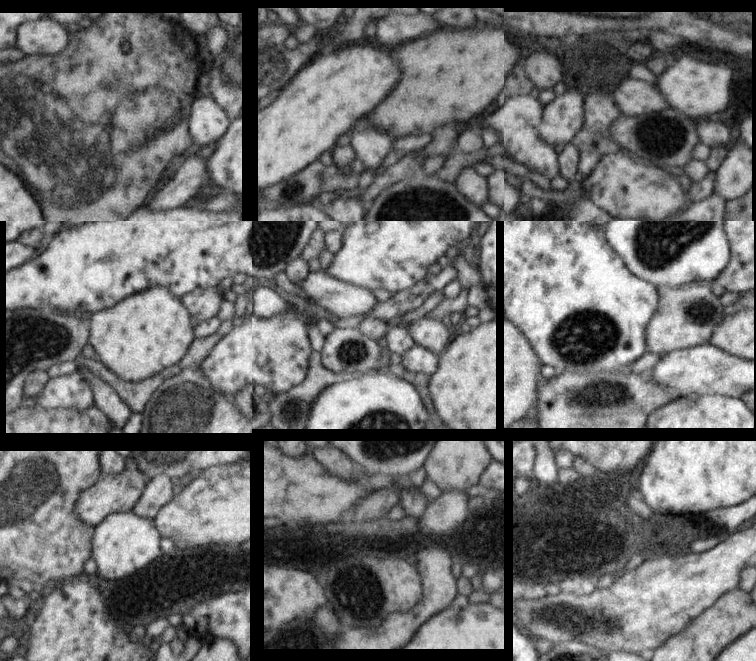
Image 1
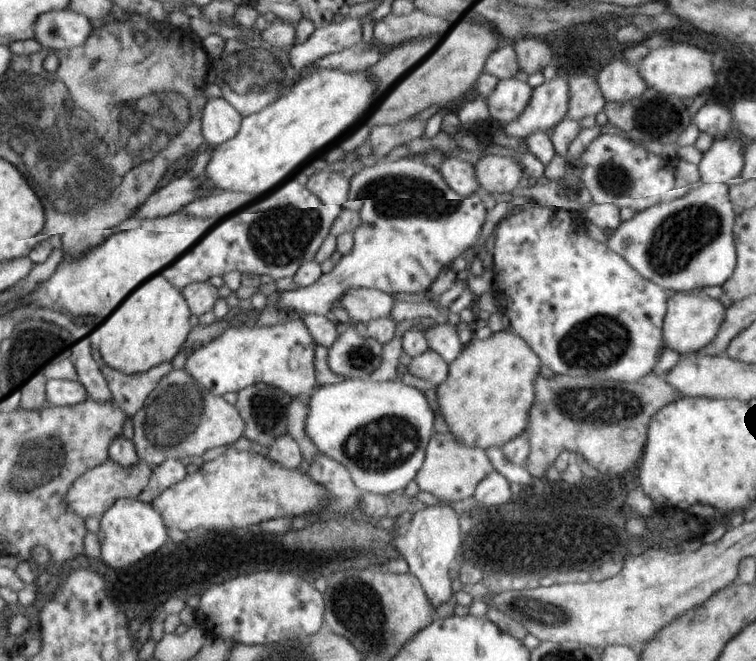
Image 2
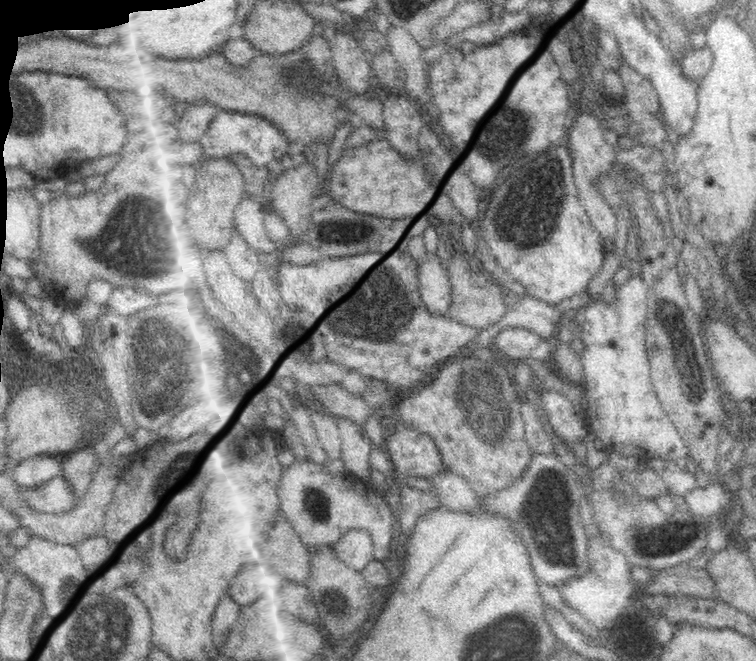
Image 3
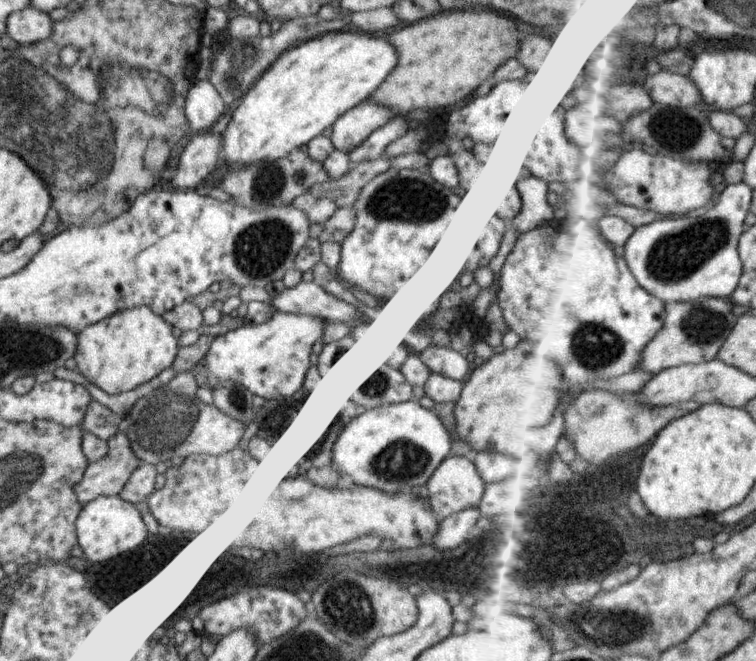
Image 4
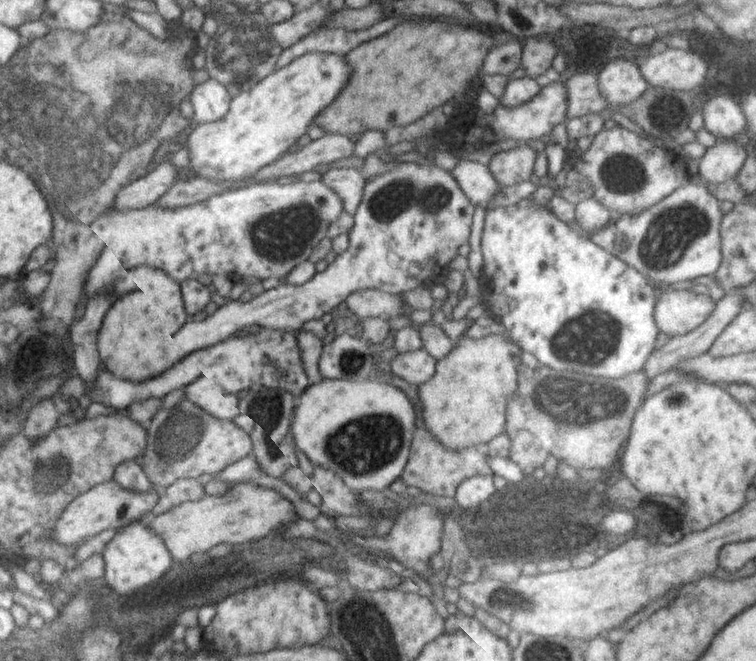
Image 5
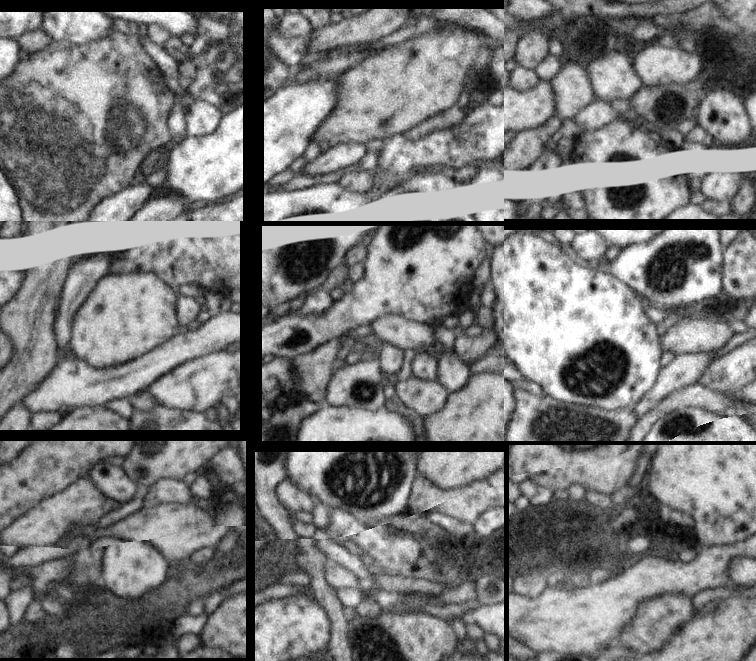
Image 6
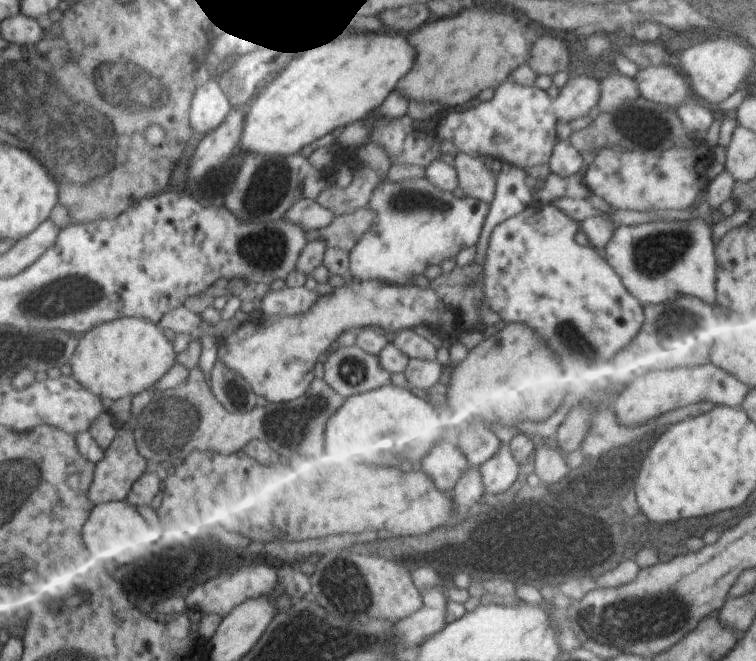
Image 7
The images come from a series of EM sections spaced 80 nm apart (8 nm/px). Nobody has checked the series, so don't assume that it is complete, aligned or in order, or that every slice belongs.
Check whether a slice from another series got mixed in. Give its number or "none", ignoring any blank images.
3

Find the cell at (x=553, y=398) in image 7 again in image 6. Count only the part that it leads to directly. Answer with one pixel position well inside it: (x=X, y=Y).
(x=474, y=436)

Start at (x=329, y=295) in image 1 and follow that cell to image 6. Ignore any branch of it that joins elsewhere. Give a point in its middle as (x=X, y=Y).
(x=396, y=330)

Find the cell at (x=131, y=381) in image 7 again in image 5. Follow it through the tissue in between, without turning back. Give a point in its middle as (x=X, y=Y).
(x=147, y=331)

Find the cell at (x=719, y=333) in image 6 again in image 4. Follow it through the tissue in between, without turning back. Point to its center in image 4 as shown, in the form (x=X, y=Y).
(x=694, y=330)

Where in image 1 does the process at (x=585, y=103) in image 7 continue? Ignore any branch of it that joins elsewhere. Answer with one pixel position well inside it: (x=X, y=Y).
(x=563, y=119)

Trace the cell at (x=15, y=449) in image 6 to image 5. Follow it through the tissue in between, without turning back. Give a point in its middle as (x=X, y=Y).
(x=43, y=416)

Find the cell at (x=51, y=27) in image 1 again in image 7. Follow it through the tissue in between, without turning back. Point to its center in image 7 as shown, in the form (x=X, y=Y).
(x=21, y=30)

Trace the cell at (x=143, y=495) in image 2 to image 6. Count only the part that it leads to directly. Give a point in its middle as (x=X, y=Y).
(x=167, y=490)

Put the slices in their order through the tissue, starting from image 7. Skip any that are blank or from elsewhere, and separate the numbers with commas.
7, 4, 1, 2, 5, 6

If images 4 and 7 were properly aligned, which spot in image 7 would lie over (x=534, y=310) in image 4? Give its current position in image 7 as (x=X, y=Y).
(x=515, y=296)

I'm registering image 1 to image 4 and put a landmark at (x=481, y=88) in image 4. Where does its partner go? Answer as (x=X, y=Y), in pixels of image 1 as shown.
(x=498, y=98)

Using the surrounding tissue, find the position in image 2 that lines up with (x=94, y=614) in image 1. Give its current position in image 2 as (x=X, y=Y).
(x=99, y=597)

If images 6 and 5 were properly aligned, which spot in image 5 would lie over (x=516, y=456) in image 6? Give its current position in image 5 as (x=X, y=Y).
(x=510, y=430)

